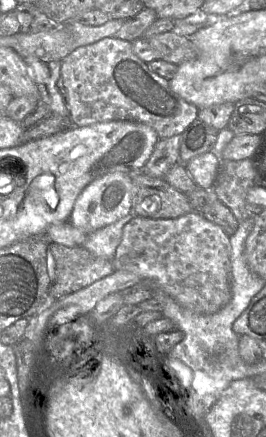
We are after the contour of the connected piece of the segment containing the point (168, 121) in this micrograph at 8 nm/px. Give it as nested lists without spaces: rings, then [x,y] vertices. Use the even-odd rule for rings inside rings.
[[[114,37],[103,38],[81,46],[68,54],[60,64],[60,80],[69,109],[70,126],[88,126],[108,121],[133,121],[153,128],[159,139],[180,135],[198,117],[199,109],[176,94],[169,80],[156,74],[133,52],[132,42]]]

